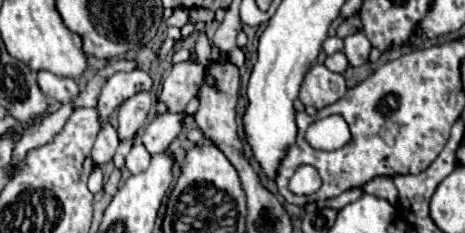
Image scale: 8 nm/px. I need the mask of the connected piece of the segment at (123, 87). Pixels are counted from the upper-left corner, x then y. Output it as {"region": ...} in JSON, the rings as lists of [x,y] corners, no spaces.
{"region":[[[132,70],[132,72],[116,72],[112,74],[100,92],[96,110],[98,110],[98,118],[102,120],[102,124],[108,120],[108,116],[118,108],[118,104],[122,104],[124,100],[128,100],[130,96],[142,92],[142,90],[150,90],[152,88],[152,78],[148,76],[148,72],[142,70]]]}

